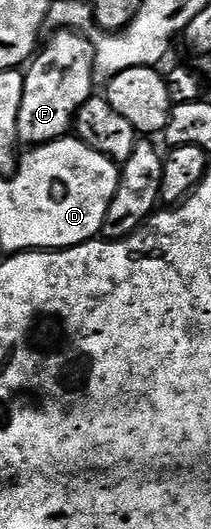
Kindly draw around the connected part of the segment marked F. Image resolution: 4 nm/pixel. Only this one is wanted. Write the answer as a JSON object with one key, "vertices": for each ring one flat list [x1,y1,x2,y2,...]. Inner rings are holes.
{"vertices":[[62,27,50,42,43,44,37,50,36,56,24,69,24,99,20,99,20,119,16,119,16,131,19,142,23,146,46,145,50,141,58,141,73,130,74,117,88,103,88,99,95,96,94,81,94,43,82,33,73,33,73,28]]}

